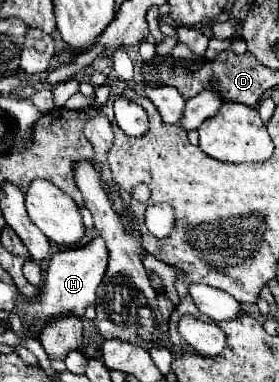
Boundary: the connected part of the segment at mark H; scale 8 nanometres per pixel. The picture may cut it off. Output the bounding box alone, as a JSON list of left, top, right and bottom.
[24,238,108,334]

